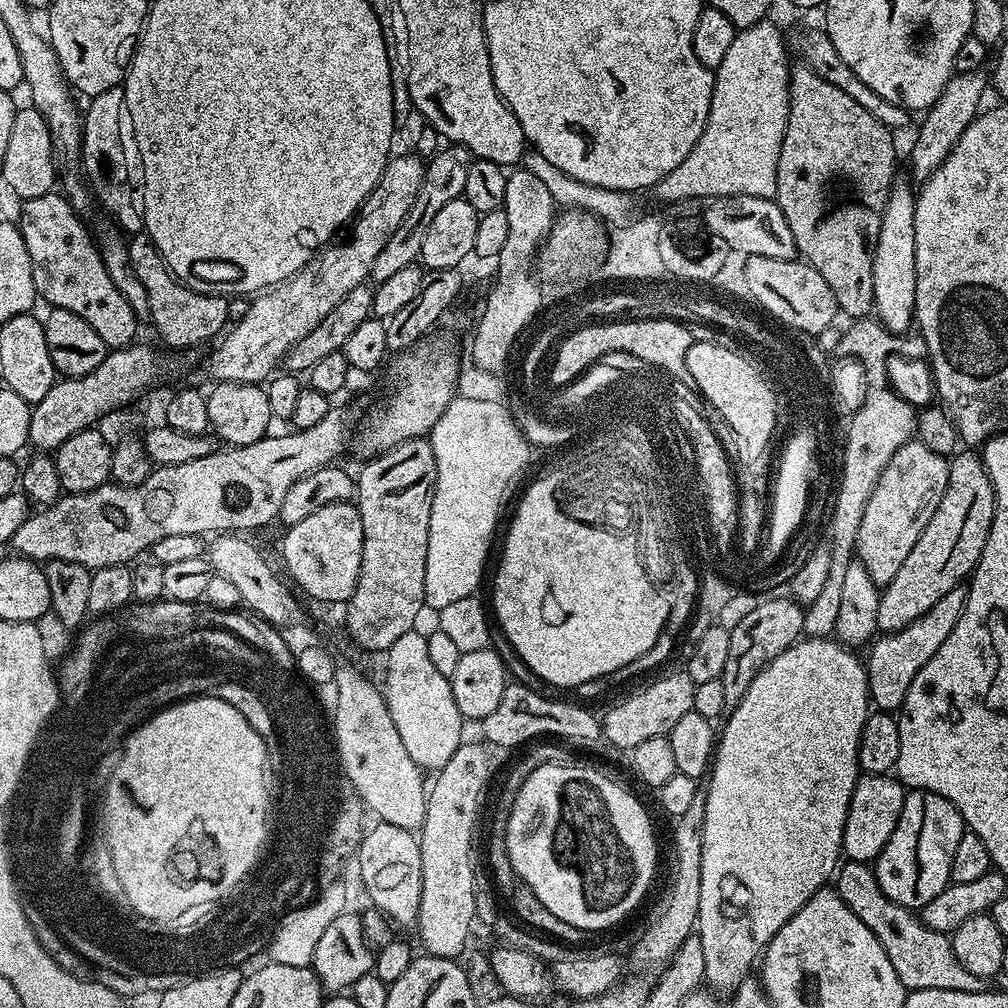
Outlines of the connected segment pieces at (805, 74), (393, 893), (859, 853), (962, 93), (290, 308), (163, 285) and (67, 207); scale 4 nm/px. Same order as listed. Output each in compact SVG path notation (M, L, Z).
M807 66L793 67L788 78L788 121L786 122L786 134L782 138L782 150L778 154L778 170L776 171L776 195L774 197L776 205L782 210L786 218L787 225L790 226L790 234L794 234L796 251L808 263L811 268L818 270L822 278L826 278L826 286L834 290L837 309L844 312L849 318L864 318L873 311L874 283L872 255L873 245L876 243L876 236L879 234L879 226L882 224L884 204L887 202L888 192L891 191L896 175L896 144L892 141L893 133L870 114L846 90L838 90L830 82L818 78L818 74Z
M373 823L360 843L359 858L360 880L372 899L371 907L387 916L393 925L415 925L422 898L422 854L417 833L402 826Z
M864 774L856 781L854 792L850 798L850 808L846 814L844 827L843 855L848 860L861 862L875 861L890 834L894 834L894 826L898 826L898 818L902 814L902 806L906 789L895 775Z
M987 67L956 72L948 79L938 101L925 111L925 118L910 150L910 170L917 183L924 183L932 176L956 144L957 138L965 132L966 126L976 119L981 107L979 104L982 100L982 91L985 88L987 90L989 84L990 72Z
M416 158L389 159L379 182L356 214L352 224L354 228L347 242L329 245L319 255L311 271L292 275L283 283L253 297L246 314L233 323L233 329L230 328L225 333L208 360L208 370L213 381L236 381L239 384L260 384L267 381L293 344L310 334L342 298L369 279L374 260L394 230L398 230L418 194L424 167Z
M136 234L128 240L128 253L130 254L130 266L134 266L134 274L138 274L138 279L142 281L142 286L146 286L146 298L150 298L150 321L151 327L156 327L156 332L169 344L169 349L183 350L203 345L203 340L208 340L211 336L219 337L225 331L229 323L228 300L222 296L207 296L201 292L190 290L186 285L181 284L173 276L171 270L164 265L164 259L158 254L154 242L146 234Z
M53 190L42 198L30 198L23 201L18 227L26 242L26 250L30 254L37 297L41 301L45 300L52 308L70 310L70 314L78 314L78 318L82 318L82 322L90 322L94 334L98 334L98 338L102 338L102 342L109 350L127 348L137 339L136 315L130 302L126 302L126 298L122 298L118 286L114 286L114 282L110 282L110 274L106 274L106 266L100 257L100 249L96 247L96 241L90 233L89 227L87 230L80 220L81 217L72 209L72 203L67 196L59 191Z

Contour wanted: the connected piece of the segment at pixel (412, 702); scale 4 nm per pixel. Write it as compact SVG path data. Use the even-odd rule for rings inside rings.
M413 630L402 634L402 638L398 638L394 642L394 646L390 646L386 653L386 659L388 659L388 665L384 668L384 684L382 680L382 691L384 693L384 701L386 706L390 710L390 718L394 718L394 726L398 726L398 734L402 738L402 746L406 746L406 754L410 754L410 758L414 758L414 762L421 768L421 770L439 770L446 762L450 762L450 754L454 754L454 750L458 750L462 743L462 737L460 735L464 732L466 727L466 721L461 716L458 710L458 702L454 702L454 694L452 693L452 681L449 677L438 674L438 669L430 662L430 650L428 649L428 637L420 630Z

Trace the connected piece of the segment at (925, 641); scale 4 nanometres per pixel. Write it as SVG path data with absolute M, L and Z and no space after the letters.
M967 587L950 590L948 594L942 594L942 598L938 598L938 602L934 602L934 606L930 606L930 610L926 610L914 622L897 632L881 635L881 640L877 639L871 645L872 653L866 656L868 694L877 709L896 710L903 705L906 690L910 690L910 682L914 682L914 674L918 674L918 670L922 670L922 666L934 658L938 646L950 638L950 630L954 630L967 597Z

